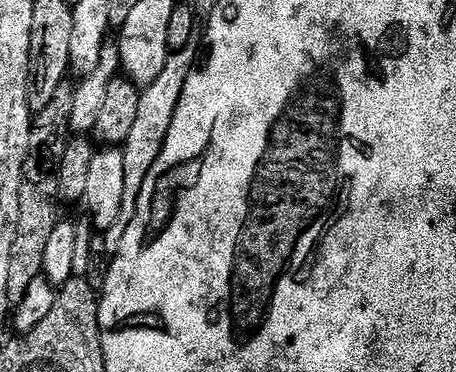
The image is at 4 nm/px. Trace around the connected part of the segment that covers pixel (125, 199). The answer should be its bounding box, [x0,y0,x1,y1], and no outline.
[103,32,202,249]

